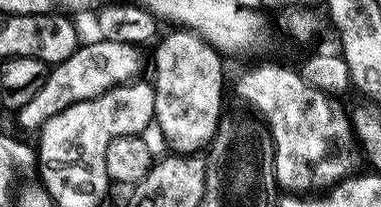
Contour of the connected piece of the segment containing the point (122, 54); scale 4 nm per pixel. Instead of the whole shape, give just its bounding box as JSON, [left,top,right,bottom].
[16,38,141,130]

